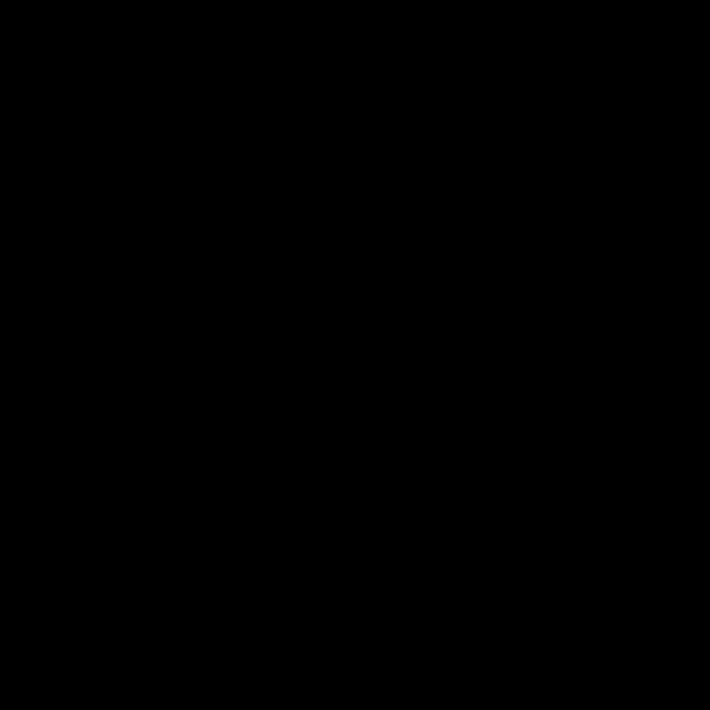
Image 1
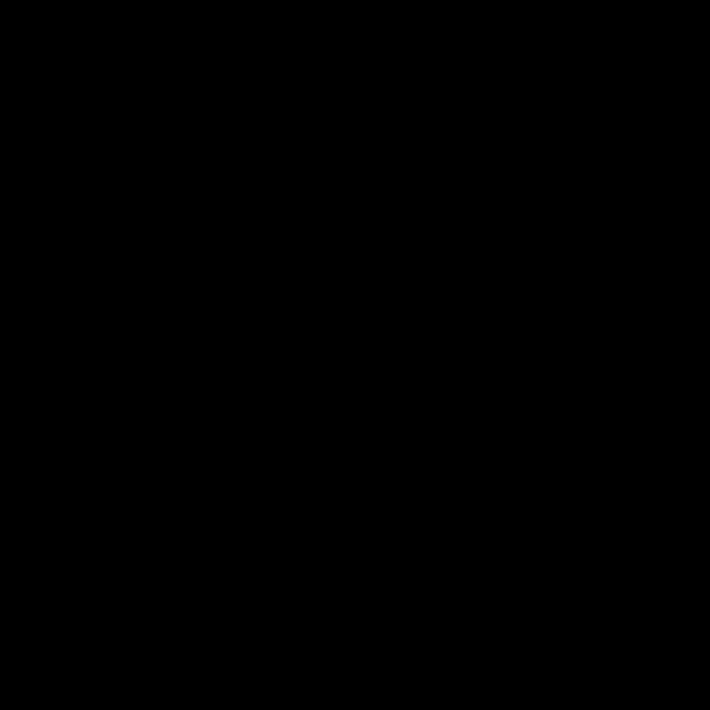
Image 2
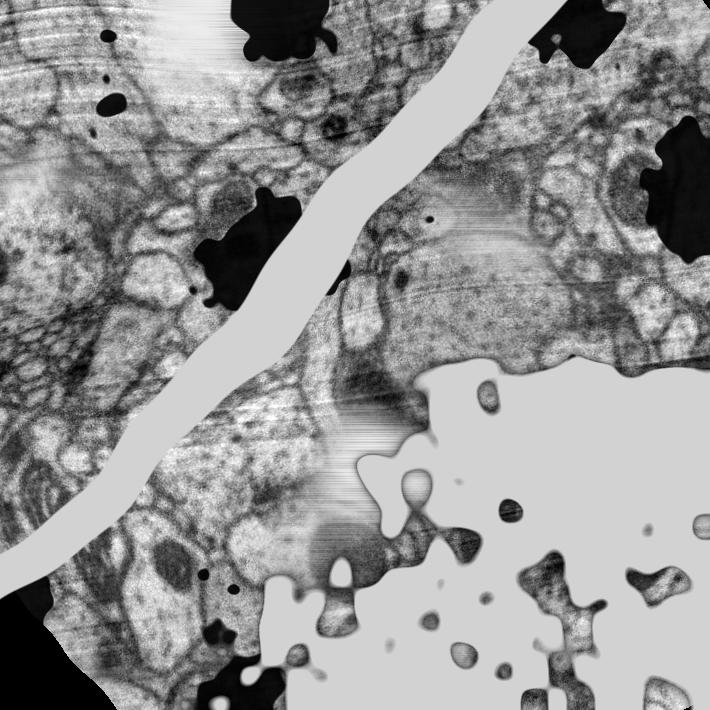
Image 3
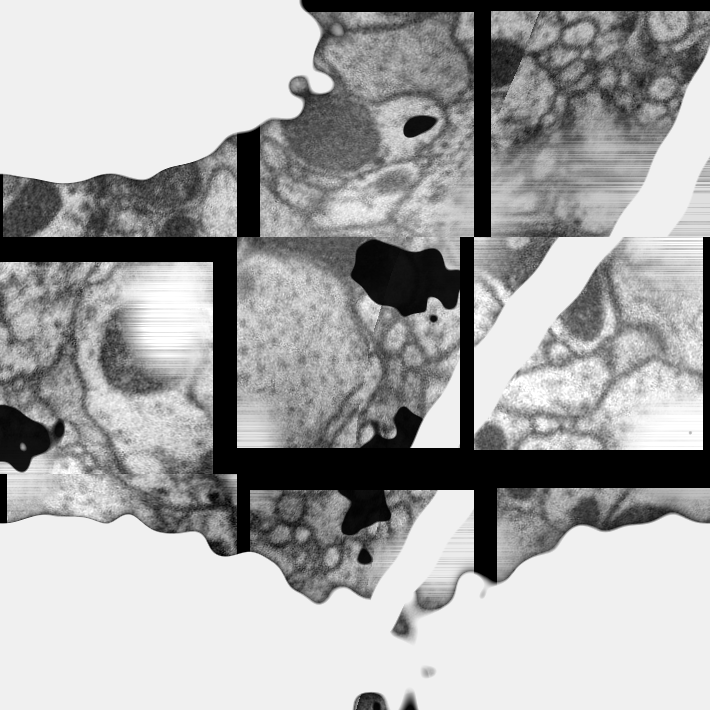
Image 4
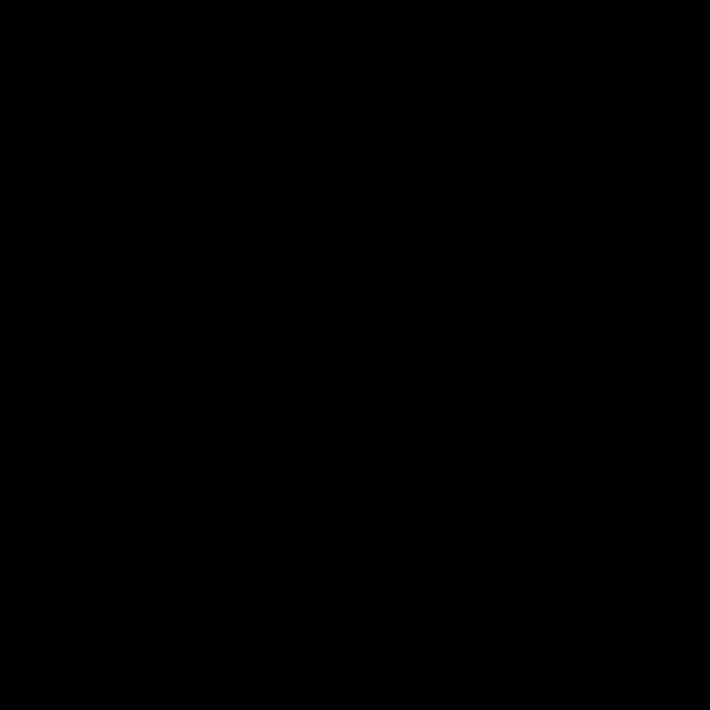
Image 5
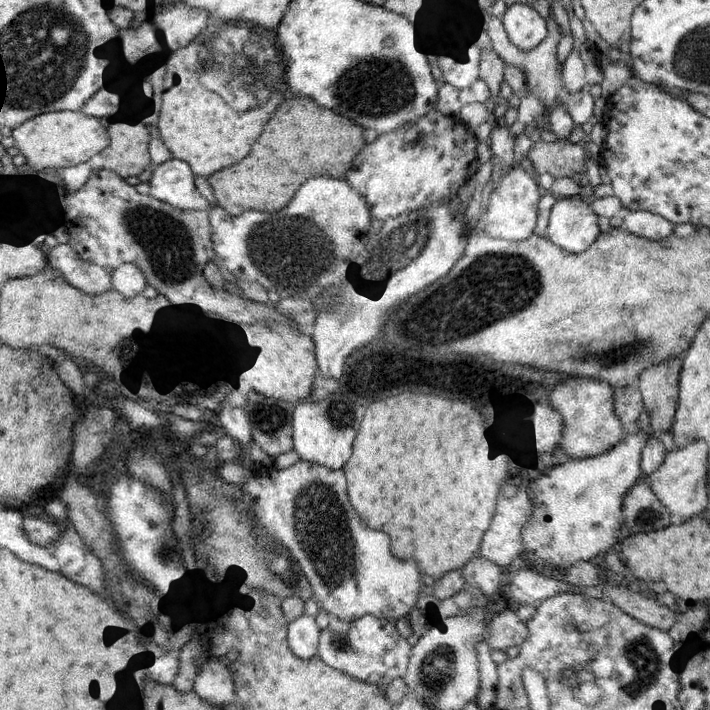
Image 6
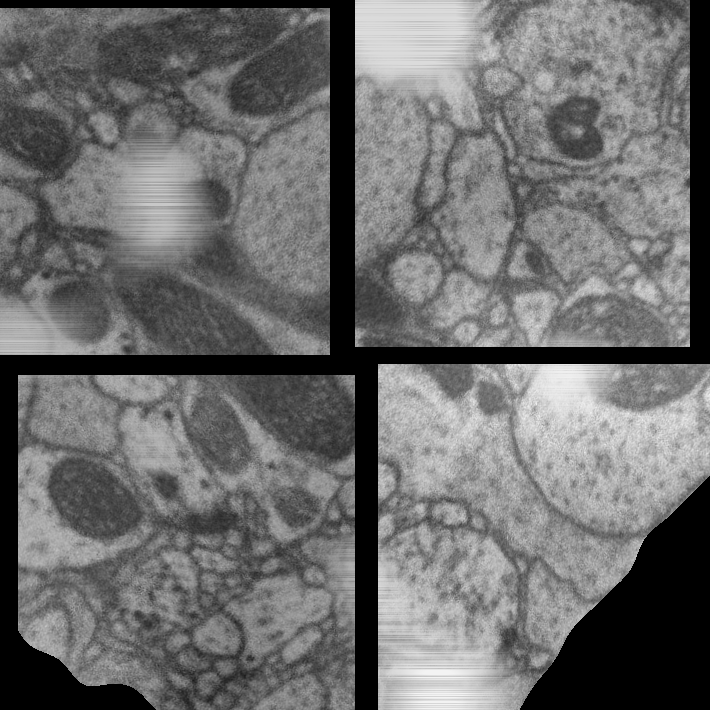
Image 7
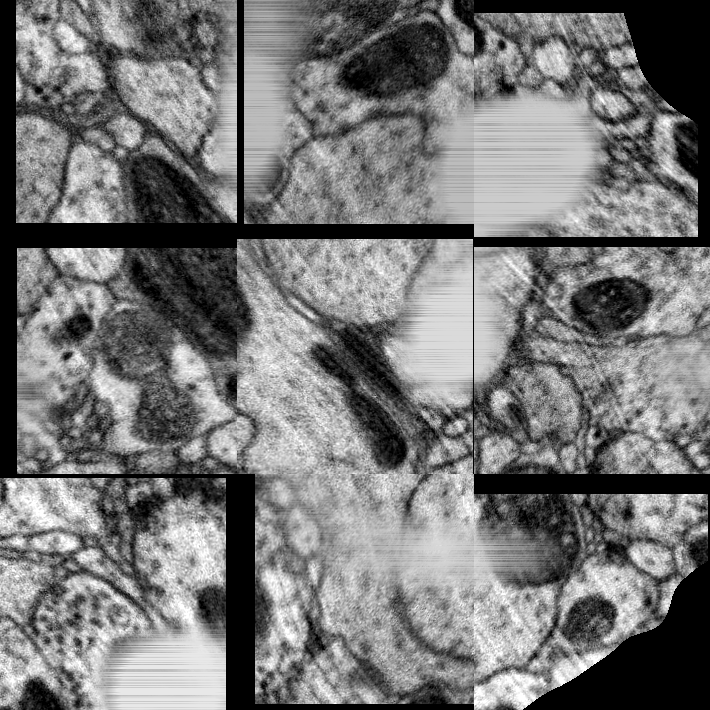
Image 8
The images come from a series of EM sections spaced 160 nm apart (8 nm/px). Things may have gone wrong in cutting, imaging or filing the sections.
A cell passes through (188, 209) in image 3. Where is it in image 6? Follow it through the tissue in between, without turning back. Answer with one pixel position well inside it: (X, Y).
(646, 225)

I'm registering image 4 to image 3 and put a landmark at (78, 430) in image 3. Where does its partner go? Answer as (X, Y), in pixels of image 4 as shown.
(581, 68)

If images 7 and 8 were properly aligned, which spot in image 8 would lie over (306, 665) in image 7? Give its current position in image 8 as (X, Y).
(53, 554)

